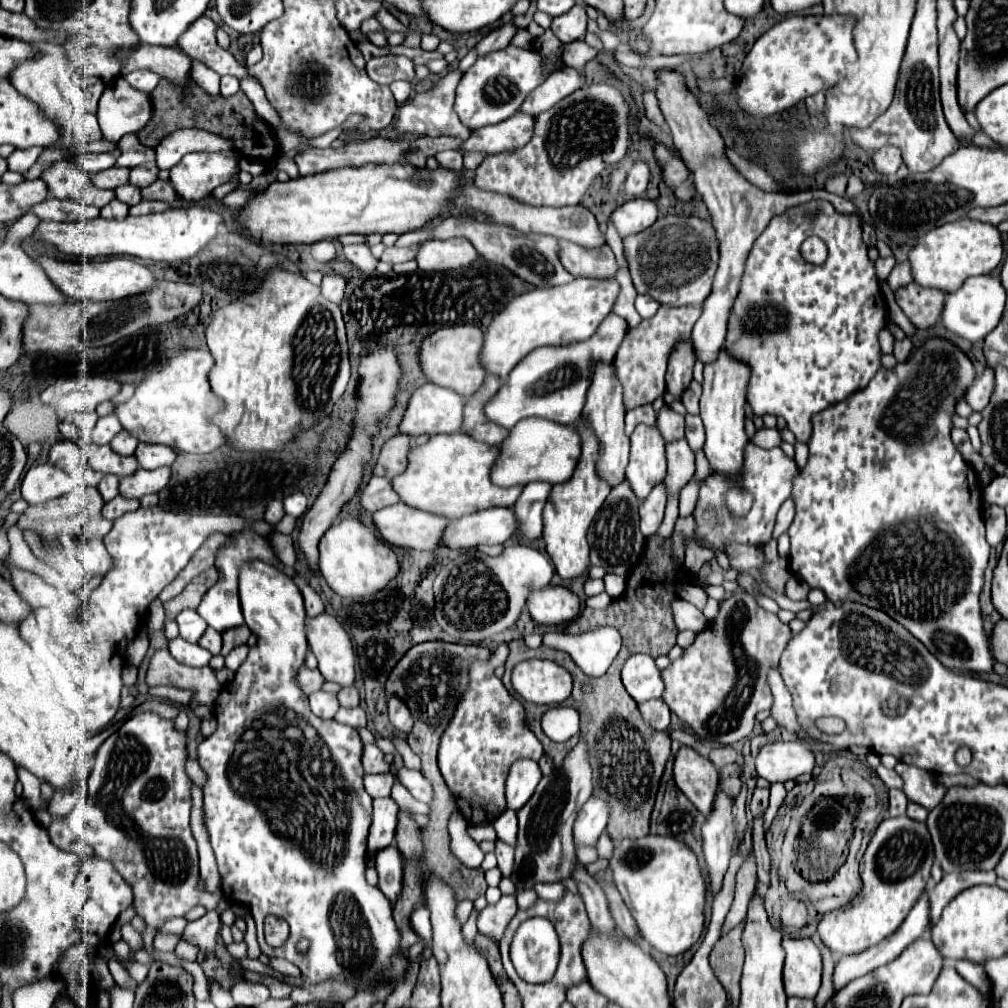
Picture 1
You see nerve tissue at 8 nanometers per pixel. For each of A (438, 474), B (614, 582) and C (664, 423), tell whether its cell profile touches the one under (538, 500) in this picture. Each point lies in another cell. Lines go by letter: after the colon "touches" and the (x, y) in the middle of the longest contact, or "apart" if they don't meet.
A: touches (518, 497)
B: apart
C: apart

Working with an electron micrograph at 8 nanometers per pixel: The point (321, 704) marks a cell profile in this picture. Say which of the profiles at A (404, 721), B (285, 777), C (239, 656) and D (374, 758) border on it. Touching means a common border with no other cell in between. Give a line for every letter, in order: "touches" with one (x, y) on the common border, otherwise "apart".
A: apart
B: touches (314, 713)
C: apart
D: apart

